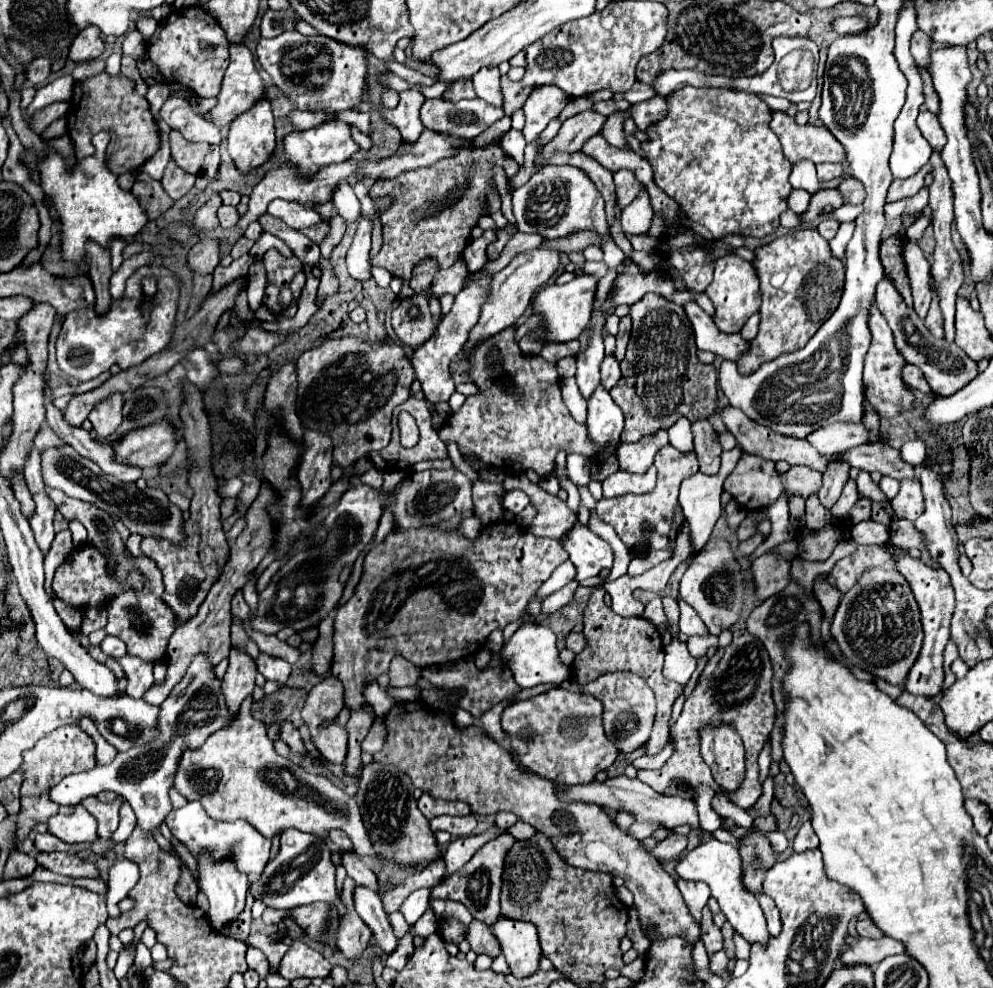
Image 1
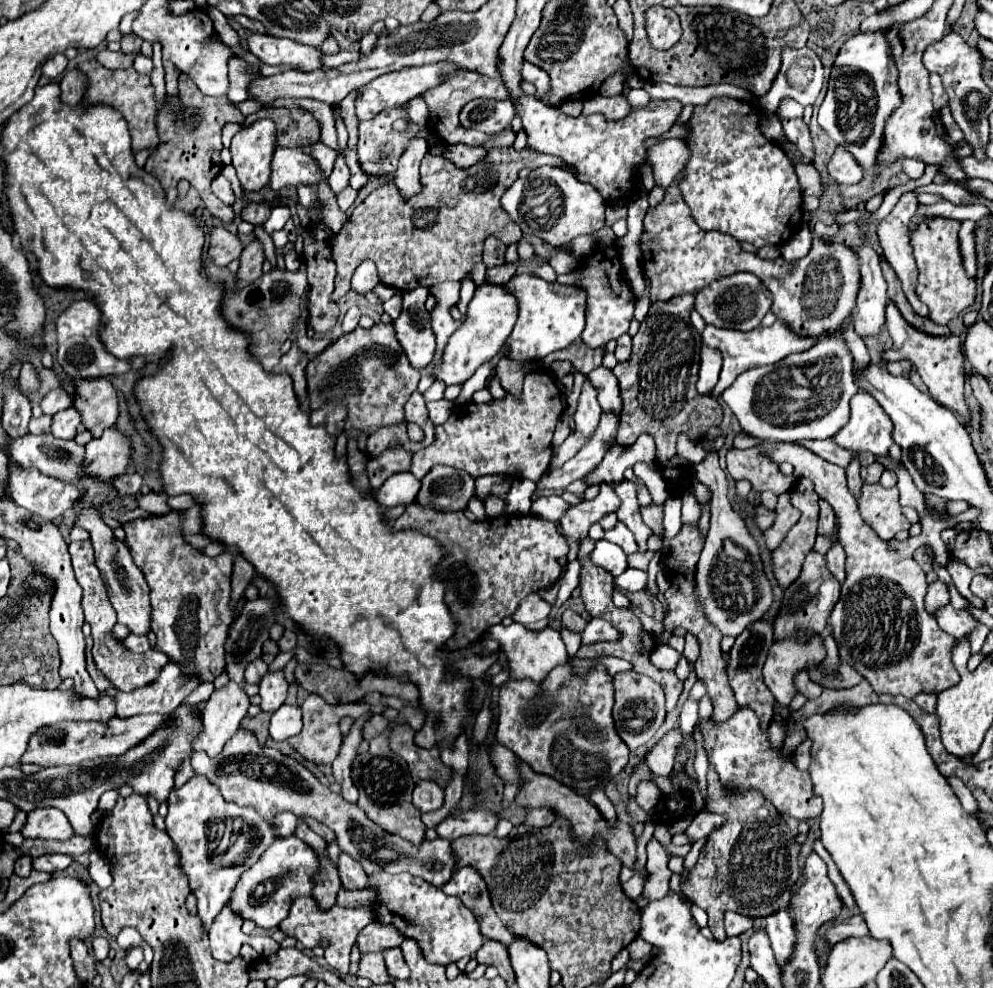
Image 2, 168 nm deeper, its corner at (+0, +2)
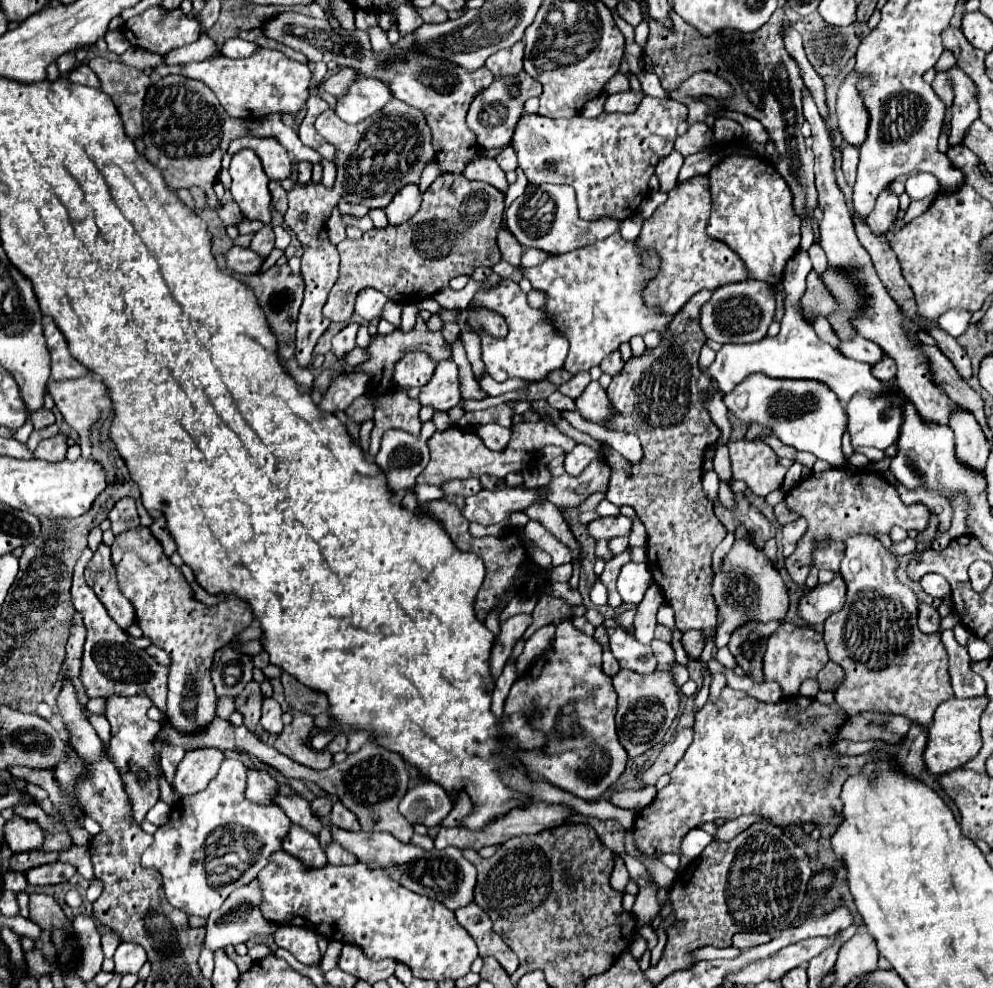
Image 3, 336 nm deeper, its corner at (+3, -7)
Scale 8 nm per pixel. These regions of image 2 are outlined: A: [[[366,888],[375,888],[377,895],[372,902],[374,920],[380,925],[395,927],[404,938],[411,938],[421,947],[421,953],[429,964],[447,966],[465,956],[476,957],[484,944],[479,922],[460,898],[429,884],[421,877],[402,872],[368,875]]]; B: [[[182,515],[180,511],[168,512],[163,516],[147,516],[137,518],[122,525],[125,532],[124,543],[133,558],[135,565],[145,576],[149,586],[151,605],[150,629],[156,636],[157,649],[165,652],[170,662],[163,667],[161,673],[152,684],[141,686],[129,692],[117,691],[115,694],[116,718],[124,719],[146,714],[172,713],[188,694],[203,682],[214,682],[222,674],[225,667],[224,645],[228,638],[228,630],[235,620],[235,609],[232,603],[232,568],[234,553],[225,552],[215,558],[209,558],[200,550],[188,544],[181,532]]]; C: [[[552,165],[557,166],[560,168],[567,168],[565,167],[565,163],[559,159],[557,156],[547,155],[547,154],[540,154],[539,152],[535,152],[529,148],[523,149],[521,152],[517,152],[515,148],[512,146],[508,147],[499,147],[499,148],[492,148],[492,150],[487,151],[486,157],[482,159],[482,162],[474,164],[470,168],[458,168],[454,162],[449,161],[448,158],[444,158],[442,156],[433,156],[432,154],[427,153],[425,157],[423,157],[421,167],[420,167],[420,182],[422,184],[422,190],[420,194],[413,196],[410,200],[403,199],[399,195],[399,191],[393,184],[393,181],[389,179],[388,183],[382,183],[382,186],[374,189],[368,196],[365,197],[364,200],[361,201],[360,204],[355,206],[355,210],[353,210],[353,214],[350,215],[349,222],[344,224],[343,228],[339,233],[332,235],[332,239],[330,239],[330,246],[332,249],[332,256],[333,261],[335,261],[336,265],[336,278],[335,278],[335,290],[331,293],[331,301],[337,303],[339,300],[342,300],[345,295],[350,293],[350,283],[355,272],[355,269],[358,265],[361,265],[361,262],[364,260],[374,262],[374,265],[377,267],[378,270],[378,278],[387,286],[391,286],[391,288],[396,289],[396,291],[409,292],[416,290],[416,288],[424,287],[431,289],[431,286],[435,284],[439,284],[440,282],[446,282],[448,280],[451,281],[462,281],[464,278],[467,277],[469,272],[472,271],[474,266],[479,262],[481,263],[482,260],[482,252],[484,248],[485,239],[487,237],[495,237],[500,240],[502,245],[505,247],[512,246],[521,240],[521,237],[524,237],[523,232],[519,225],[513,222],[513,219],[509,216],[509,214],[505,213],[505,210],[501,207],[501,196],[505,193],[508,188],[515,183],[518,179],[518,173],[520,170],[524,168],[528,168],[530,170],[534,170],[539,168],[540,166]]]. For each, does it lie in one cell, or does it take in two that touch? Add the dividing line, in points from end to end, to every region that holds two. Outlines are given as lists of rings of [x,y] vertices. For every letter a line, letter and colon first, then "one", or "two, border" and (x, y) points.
A: one
B: two, border (170, 661), (179, 667), (184, 676), (195, 677), (200, 683)
C: one

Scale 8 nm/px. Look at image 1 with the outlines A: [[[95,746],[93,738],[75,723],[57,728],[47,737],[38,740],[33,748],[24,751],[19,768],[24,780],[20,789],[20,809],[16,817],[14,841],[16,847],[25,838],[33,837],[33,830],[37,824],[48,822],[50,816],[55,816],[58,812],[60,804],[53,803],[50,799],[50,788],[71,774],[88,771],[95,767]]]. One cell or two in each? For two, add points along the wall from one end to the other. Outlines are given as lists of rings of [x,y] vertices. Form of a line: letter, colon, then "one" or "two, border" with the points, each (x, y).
A: one

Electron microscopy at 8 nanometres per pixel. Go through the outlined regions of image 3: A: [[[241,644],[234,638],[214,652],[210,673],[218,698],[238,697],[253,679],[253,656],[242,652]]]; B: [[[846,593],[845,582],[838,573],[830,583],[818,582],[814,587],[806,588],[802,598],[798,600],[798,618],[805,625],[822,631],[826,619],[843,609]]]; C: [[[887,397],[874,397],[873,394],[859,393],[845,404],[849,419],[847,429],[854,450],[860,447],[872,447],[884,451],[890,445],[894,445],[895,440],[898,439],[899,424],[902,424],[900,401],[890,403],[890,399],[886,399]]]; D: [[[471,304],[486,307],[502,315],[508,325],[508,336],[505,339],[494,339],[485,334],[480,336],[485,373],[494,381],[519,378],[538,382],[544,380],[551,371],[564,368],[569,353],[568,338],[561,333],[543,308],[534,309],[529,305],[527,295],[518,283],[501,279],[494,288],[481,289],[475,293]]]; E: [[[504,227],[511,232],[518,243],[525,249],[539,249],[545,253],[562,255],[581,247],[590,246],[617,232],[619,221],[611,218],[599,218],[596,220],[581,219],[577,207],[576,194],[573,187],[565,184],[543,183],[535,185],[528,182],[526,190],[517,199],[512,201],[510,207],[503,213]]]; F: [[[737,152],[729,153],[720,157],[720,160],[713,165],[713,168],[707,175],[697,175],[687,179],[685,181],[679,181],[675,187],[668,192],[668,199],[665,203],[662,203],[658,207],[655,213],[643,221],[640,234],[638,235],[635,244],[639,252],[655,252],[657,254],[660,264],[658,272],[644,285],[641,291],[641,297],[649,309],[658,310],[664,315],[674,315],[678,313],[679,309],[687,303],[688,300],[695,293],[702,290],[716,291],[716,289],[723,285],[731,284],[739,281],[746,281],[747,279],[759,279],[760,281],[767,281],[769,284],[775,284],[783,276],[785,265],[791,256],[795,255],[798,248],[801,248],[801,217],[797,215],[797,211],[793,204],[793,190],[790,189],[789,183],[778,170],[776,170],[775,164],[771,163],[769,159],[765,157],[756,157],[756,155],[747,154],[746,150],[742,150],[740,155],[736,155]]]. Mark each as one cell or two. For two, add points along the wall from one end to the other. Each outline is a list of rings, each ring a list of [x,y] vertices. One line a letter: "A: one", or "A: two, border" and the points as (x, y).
A: one
B: one
C: one
D: one
E: one
F: two, border (707, 175), (710, 214), (704, 230), (741, 258), (750, 278)

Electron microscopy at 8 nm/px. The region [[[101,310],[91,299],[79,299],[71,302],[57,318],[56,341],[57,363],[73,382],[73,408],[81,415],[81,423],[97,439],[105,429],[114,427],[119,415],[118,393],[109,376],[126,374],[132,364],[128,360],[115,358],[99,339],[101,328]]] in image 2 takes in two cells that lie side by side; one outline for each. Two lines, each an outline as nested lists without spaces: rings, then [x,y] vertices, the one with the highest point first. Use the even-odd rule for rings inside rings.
[[[79,299],[71,302],[57,318],[56,341],[57,363],[70,377],[101,378],[126,374],[132,364],[128,360],[115,358],[99,339],[101,328],[101,310],[91,299]]]
[[[71,377],[73,408],[81,415],[81,423],[97,439],[105,429],[114,427],[119,415],[118,393],[108,377]]]

